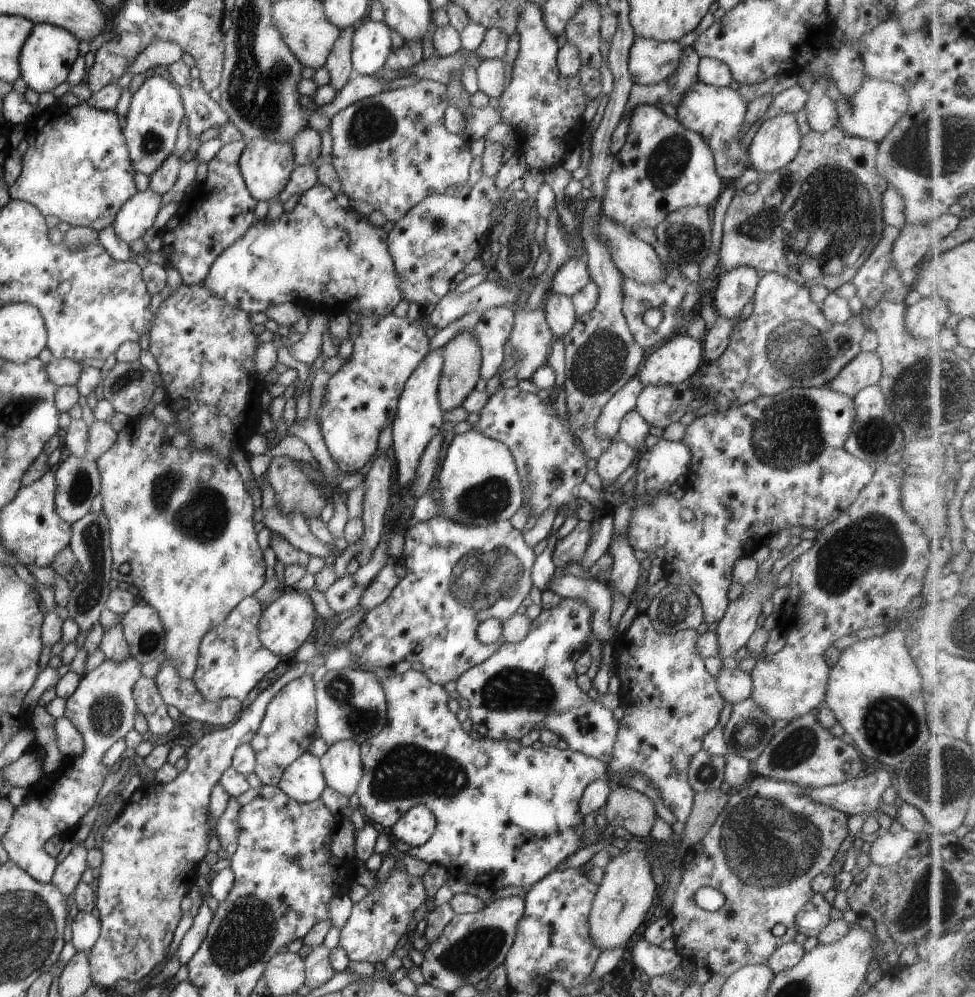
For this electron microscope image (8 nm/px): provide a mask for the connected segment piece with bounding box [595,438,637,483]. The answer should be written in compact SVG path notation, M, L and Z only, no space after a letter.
M614 438L610 448L606 452L600 454L600 458L596 458L596 472L601 480L608 482L616 482L618 476L632 464L637 451L630 448L624 440Z

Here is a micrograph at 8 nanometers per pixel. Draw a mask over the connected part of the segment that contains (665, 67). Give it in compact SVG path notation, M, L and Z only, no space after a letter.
M638 38L630 48L630 76L636 84L658 84L670 78L682 60L684 46L679 41L660 41Z

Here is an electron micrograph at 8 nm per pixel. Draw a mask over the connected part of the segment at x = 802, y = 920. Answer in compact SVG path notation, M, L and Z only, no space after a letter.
M814 893L814 896L796 915L798 933L804 934L807 938L810 938L810 936L817 937L826 924L831 921L832 907L824 898L824 894Z

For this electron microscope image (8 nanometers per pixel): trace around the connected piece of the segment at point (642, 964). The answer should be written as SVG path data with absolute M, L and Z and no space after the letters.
M640 936L640 940L634 944L630 954L637 968L646 973L650 979L674 972L683 960L675 949L662 949L660 946L646 942L643 936Z

